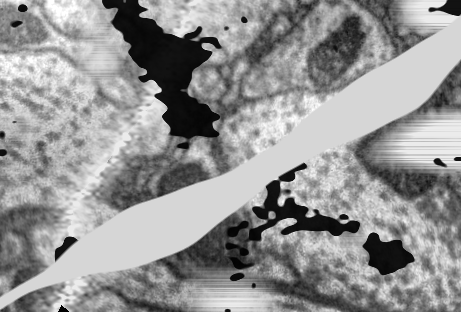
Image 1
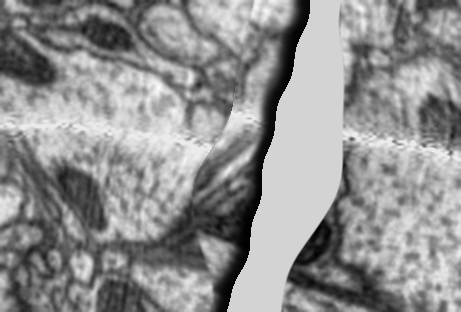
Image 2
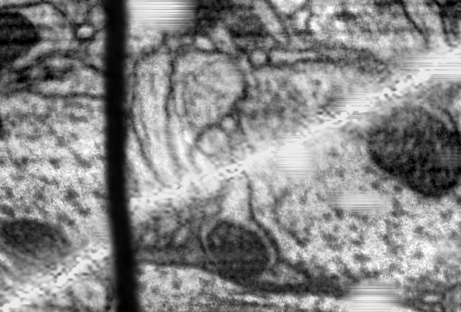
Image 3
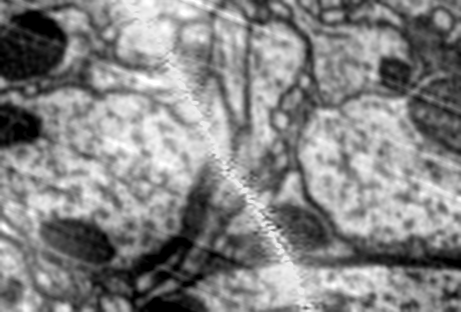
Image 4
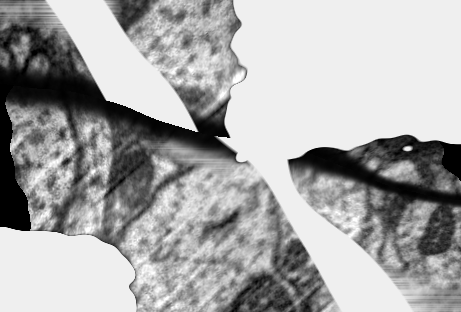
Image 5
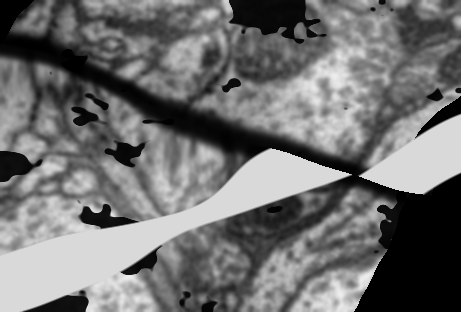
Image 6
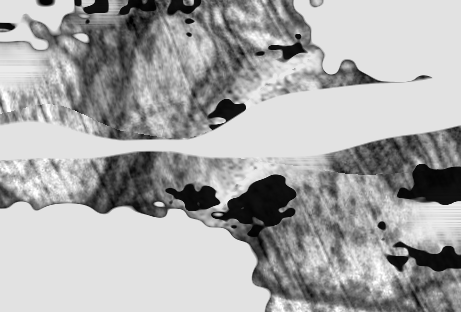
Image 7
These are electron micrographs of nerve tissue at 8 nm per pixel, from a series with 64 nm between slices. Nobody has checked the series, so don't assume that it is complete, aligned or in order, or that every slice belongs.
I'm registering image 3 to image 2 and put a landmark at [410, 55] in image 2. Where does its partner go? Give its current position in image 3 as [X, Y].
[312, 49]

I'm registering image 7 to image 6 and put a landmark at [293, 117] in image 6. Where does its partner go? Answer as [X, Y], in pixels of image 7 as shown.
[371, 213]

